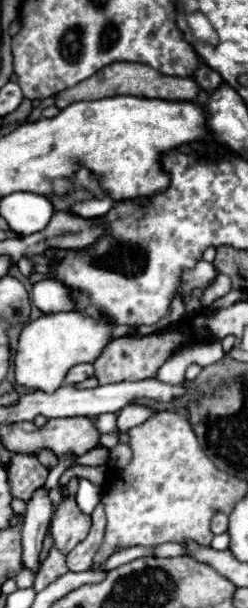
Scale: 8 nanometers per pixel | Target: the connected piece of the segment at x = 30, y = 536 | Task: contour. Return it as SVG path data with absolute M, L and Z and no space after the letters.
M41 487L33 493L33 497L27 501L27 513L25 523L21 529L23 535L23 567L37 573L41 563L39 555L43 549L43 539L49 529L51 521L51 501L47 491Z

